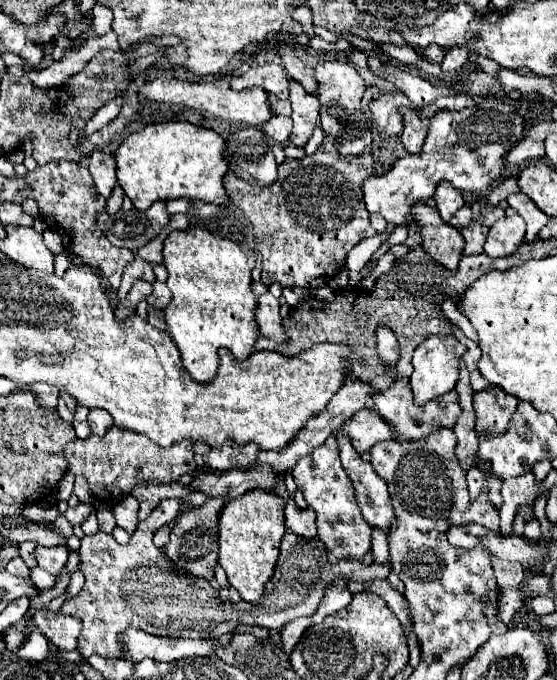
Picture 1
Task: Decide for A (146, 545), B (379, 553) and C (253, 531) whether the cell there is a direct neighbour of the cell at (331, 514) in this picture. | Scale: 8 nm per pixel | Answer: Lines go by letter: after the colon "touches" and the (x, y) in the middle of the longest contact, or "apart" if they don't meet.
A: touches (328, 555)
B: touches (371, 541)
C: apart

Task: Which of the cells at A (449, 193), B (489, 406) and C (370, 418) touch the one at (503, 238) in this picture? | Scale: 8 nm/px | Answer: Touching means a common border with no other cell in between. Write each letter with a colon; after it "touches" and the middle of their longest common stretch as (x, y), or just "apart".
A: apart
B: apart
C: apart

